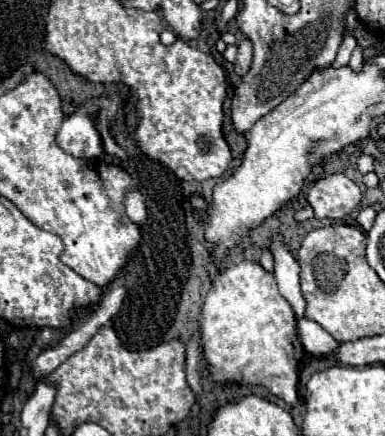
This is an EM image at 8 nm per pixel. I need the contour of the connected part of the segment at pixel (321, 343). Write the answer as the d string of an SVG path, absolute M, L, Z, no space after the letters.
M307 317L297 319L297 333L299 333L299 339L301 339L305 351L309 351L309 353L325 355L337 347L337 341L331 339L331 335L327 335L327 331L323 331L321 325L317 325L315 321L311 321Z

